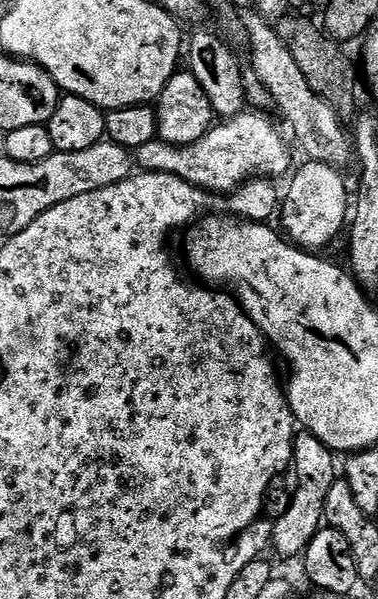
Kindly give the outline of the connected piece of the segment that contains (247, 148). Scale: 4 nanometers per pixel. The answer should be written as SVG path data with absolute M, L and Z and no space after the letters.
M244 110L214 125L195 144L178 146L158 138L145 142L145 146L134 149L133 160L144 172L171 173L204 192L229 194L250 179L290 173L291 150L271 119L264 112Z

